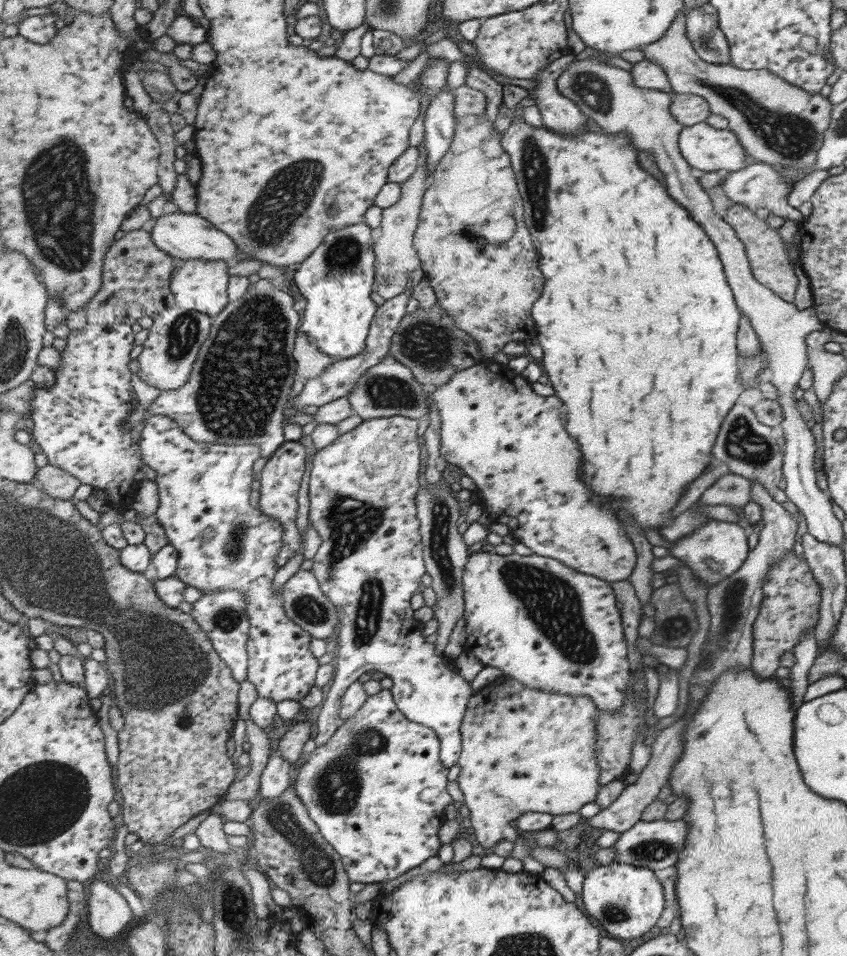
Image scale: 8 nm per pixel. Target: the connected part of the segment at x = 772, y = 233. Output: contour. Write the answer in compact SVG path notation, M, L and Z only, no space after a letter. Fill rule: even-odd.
M731 205L725 211L723 217L734 229L737 238L745 244L744 254L750 263L750 270L753 277L768 287L776 297L782 298L785 302L793 302L793 294L797 288L797 277L793 273L793 266L789 256L785 252L783 240L775 229L768 227L765 221L759 219L754 211L745 208L743 205Z

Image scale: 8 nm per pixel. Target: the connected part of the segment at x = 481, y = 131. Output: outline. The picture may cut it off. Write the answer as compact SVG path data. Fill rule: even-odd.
M489 113L488 116L481 114L481 116L470 116L456 120L458 124L453 146L451 146L451 150L445 154L444 159L441 160L439 168L435 170L435 174L431 177L428 189L423 197L422 220L419 223L417 241L415 242L415 247L419 250L419 258L422 259L422 270L429 278L430 286L436 294L438 303L452 315L457 326L461 327L465 332L468 332L477 341L487 361L493 360L492 358L495 358L495 354L499 354L499 352L505 348L505 344L509 344L509 342L521 343L522 340L527 338L532 339L538 336L536 320L533 318L533 309L535 303L544 293L543 288L546 282L545 275L539 268L540 256L538 250L535 250L536 247L533 246L534 237L531 234L530 227L526 225L526 203L522 197L522 191L518 189L517 178L515 177L515 172L513 172L513 166L511 166L511 157L505 152L505 148L501 146L502 136L499 136L499 134L495 132L495 122L493 122L493 119L493 115ZM507 216L514 216L517 221L517 230L511 237L511 240L507 240L507 242L503 242L503 244L491 244L491 242L487 242L484 236L481 235L482 226L493 222L493 220L507 218Z

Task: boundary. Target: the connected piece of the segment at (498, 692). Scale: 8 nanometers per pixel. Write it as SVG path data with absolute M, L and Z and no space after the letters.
M502 676L493 681L483 689L477 691L470 700L466 712L466 718L462 725L462 741L463 750L458 762L460 772L457 781L464 792L463 803L469 808L472 827L478 844L485 848L495 846L503 839L514 838L511 822L518 820L523 813L542 812L554 815L577 813L585 804L595 802L597 794L599 794L600 774L602 767L600 766L597 755L597 744L599 738L599 708L590 696L574 696L573 694L561 694L560 692L550 692L550 690L539 690L525 686L522 682L511 678L510 676Z

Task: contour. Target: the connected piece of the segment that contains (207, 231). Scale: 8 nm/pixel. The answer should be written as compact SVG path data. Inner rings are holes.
M167 213L155 220L150 220L148 228L158 247L167 251L177 260L189 260L201 258L203 260L224 260L227 263L235 263L239 254L239 248L230 234L219 230L212 222L197 213Z

